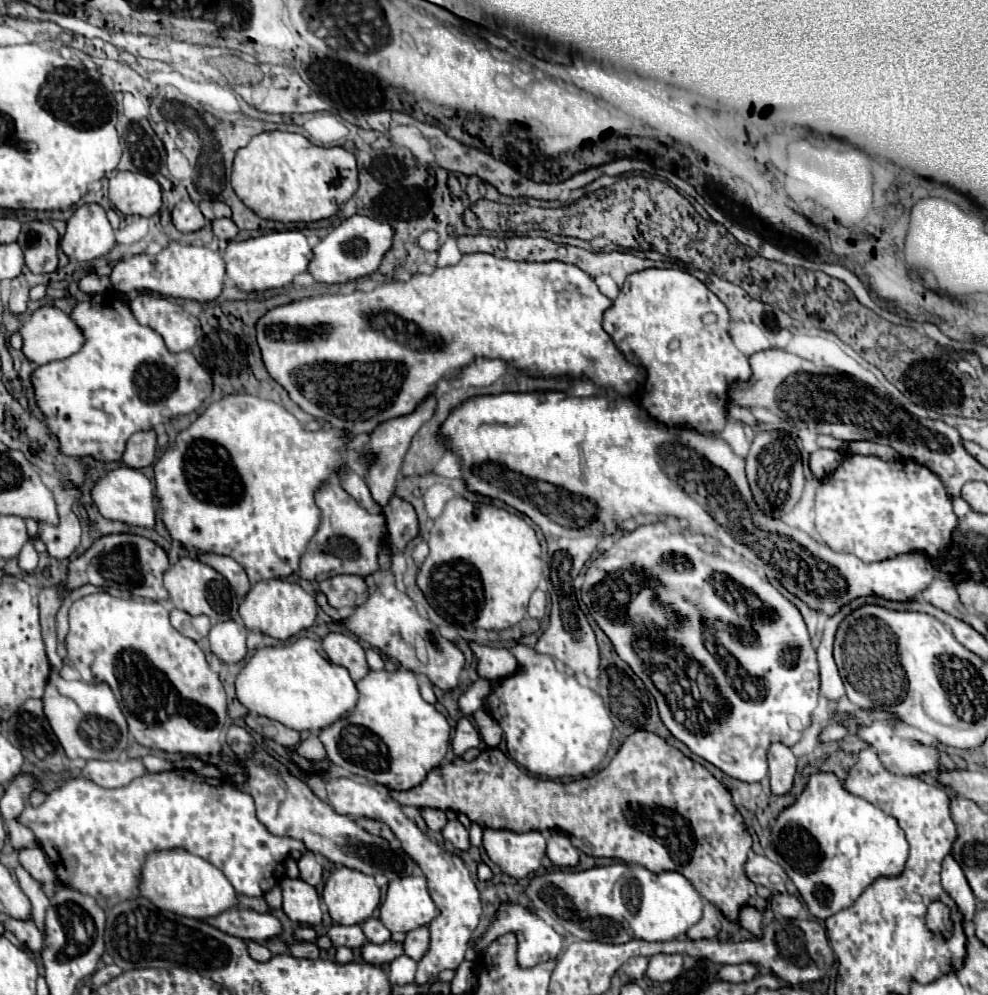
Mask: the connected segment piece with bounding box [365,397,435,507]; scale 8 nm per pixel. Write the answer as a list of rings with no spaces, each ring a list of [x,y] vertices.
[[[429,397],[425,403],[421,403],[421,405],[417,407],[415,413],[411,413],[411,415],[407,415],[407,417],[397,417],[397,419],[391,419],[391,421],[385,421],[383,425],[379,425],[379,427],[373,431],[369,443],[365,445],[365,451],[373,451],[373,453],[379,455],[377,463],[369,467],[365,481],[367,481],[369,489],[371,489],[373,499],[375,499],[381,507],[385,507],[385,505],[389,503],[389,499],[393,497],[393,493],[395,493],[395,479],[397,479],[397,473],[399,473],[399,469],[401,469],[403,457],[405,457],[405,453],[407,453],[407,449],[409,449],[409,443],[411,443],[413,435],[419,431],[419,427],[421,427],[425,421],[431,419],[433,409],[435,409],[435,397]]]

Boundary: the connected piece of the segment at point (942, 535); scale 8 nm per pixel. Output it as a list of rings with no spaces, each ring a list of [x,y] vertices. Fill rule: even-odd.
[[[857,453],[845,455],[835,473],[821,481],[815,495],[815,527],[823,541],[833,551],[851,553],[865,563],[885,561],[911,551],[927,553],[933,561],[937,561],[947,553],[955,525],[957,517],[943,483],[939,481],[939,477],[935,477],[935,473],[931,473],[931,469],[919,465],[917,461],[883,461],[873,455]]]

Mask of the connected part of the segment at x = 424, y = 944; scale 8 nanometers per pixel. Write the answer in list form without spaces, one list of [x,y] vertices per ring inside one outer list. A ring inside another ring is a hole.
[[[419,927],[409,931],[403,945],[405,945],[405,955],[419,961],[429,949],[429,927]]]

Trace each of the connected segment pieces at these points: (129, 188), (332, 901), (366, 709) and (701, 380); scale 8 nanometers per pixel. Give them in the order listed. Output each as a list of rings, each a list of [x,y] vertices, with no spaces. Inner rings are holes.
[[[119,171],[109,179],[109,201],[123,215],[151,217],[161,209],[161,187],[143,173]]]
[[[339,867],[325,883],[323,901],[333,921],[339,925],[355,925],[373,915],[381,901],[381,893],[371,875]]]
[[[399,669],[399,671],[369,671],[359,683],[359,703],[357,707],[345,717],[335,721],[333,725],[319,731],[319,739],[327,749],[327,757],[339,765],[341,769],[359,775],[371,783],[385,785],[393,791],[407,791],[417,787],[431,769],[439,767],[445,759],[447,747],[449,747],[449,733],[451,727],[447,723],[447,717],[435,709],[435,705],[427,703],[417,687],[417,679],[413,671]]]
[[[645,269],[631,273],[603,319],[603,329],[611,335],[623,357],[633,365],[645,367],[649,375],[641,407],[667,427],[687,427],[711,435],[719,435],[727,425],[725,411],[731,383],[747,381],[751,377],[749,359],[731,341],[729,327],[731,317],[719,297],[697,277],[679,269]]]

